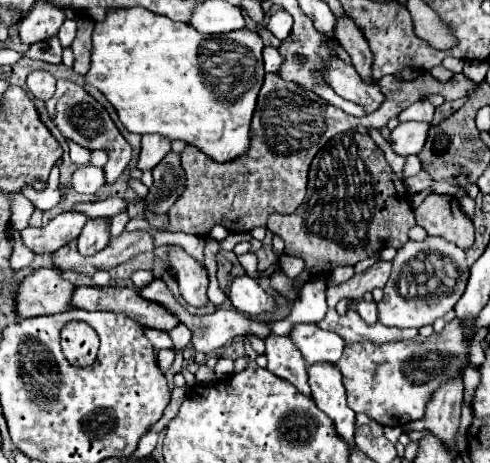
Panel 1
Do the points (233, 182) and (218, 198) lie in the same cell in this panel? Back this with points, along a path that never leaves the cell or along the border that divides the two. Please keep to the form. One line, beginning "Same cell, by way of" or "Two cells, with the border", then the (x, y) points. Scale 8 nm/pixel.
Same cell, by way of (227, 202)

